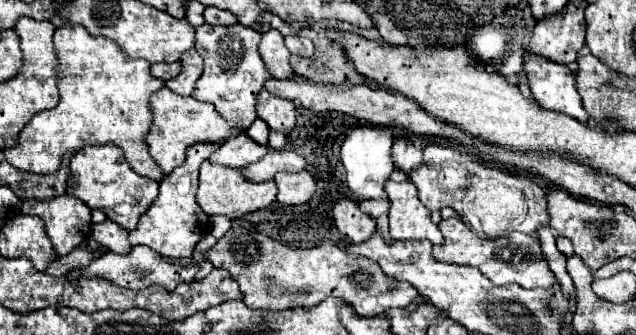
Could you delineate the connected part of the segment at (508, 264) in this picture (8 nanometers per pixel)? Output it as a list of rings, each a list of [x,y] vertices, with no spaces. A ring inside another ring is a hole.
[[[458,217],[442,219],[438,227],[440,227],[446,243],[440,247],[434,247],[436,261],[478,267],[496,285],[518,283],[524,289],[536,289],[536,287],[552,287],[558,281],[556,275],[550,271],[548,261],[540,247],[540,239],[534,233],[532,235],[510,233],[510,235],[498,237],[498,239],[482,239],[482,237],[474,235]]]

